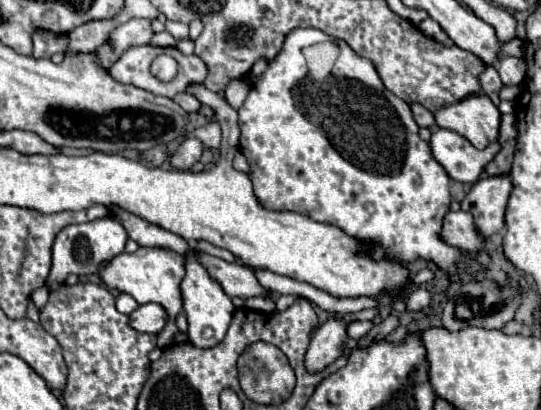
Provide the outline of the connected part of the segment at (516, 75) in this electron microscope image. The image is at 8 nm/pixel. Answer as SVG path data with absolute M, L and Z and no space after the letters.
M503 58L497 62L497 72L503 84L521 84L525 80L525 60L523 58Z

